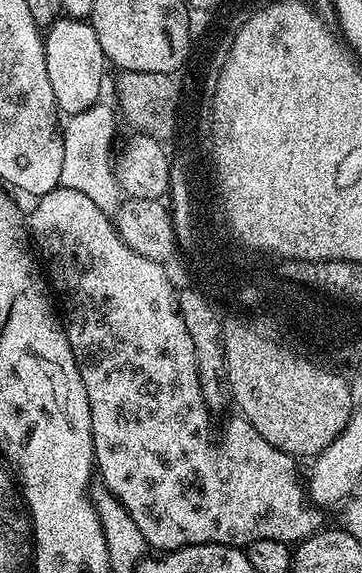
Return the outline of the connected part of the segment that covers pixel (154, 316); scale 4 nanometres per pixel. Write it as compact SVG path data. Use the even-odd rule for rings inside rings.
M57 186L52 189L49 193L38 196L34 200L35 208L32 209L31 215L29 211L29 234L31 236L31 242L34 250L37 252L38 262L41 264L42 270L45 272L45 278L49 284L50 290L53 292L54 302L57 304L58 314L61 316L61 322L67 333L67 340L69 345L73 349L73 357L77 361L79 366L79 372L81 373L81 381L85 385L85 393L89 397L89 413L91 414L91 428L93 429L93 445L95 446L95 466L97 468L98 478L103 478L105 489L110 492L112 496L117 500L121 506L126 509L129 513L129 517L133 517L134 523L137 524L137 529L141 529L141 537L145 537L148 548L154 549L156 552L166 553L168 551L176 551L182 547L188 547L189 545L205 545L206 543L216 543L217 545L225 545L226 547L238 547L245 549L253 541L261 541L262 539L268 539L269 541L281 541L288 545L298 545L303 540L315 534L316 531L320 530L324 526L323 515L324 512L320 508L316 507L314 503L309 501L308 492L305 490L304 480L299 480L299 467L297 464L296 456L285 453L281 449L277 449L273 445L269 445L269 441L265 441L265 437L261 437L261 433L257 433L257 429L253 429L253 425L248 419L242 417L234 417L223 427L223 432L219 436L215 436L215 427L211 424L211 414L213 414L212 408L209 406L207 398L203 395L203 390L199 384L199 373L197 369L197 353L195 352L195 346L193 341L189 338L189 329L185 329L185 321L183 320L183 314L179 312L179 301L177 298L177 287L171 284L171 279L167 276L167 267L164 264L153 261L149 257L141 257L141 253L137 253L129 247L119 236L119 232L115 230L115 225L112 216L106 215L101 209L97 207L89 199L85 197L83 192L77 192L75 189L69 189L62 186Z

